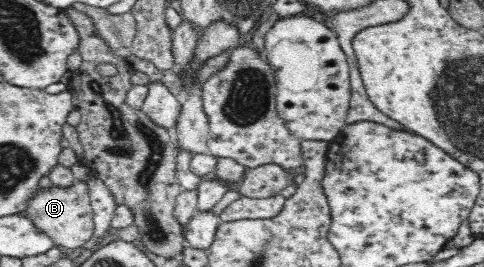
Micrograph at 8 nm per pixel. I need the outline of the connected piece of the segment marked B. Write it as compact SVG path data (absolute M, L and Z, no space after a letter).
M78 180L66 188L51 184L49 188L38 186L38 190L28 198L26 208L22 212L32 224L45 232L56 246L65 246L81 250L94 234L93 208L89 197L89 188L86 180Z

